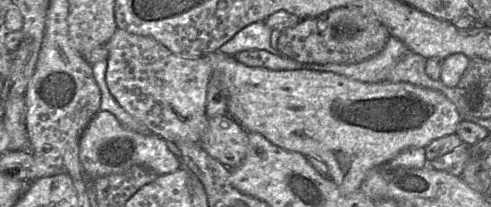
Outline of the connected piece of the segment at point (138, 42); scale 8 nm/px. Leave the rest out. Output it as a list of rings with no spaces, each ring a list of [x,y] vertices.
[[[116,29],[105,44],[108,49],[105,81],[109,93],[129,115],[145,125],[153,133],[167,142],[177,144],[190,142],[199,144],[207,128],[206,88],[212,68],[204,57],[187,59],[180,57],[161,43],[148,36],[139,36]]]

